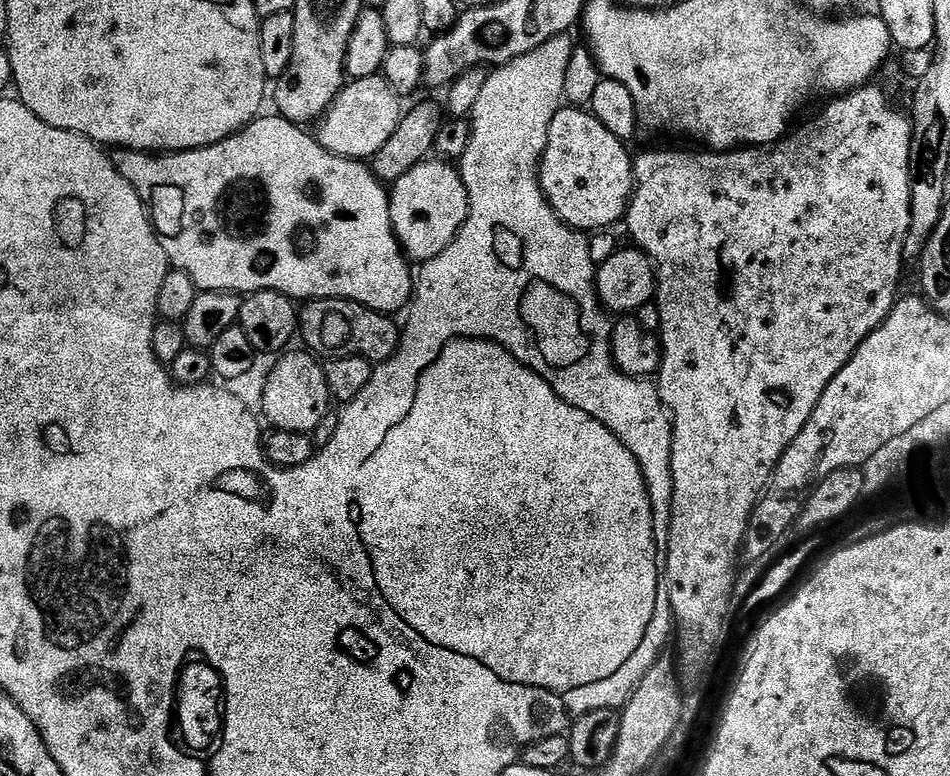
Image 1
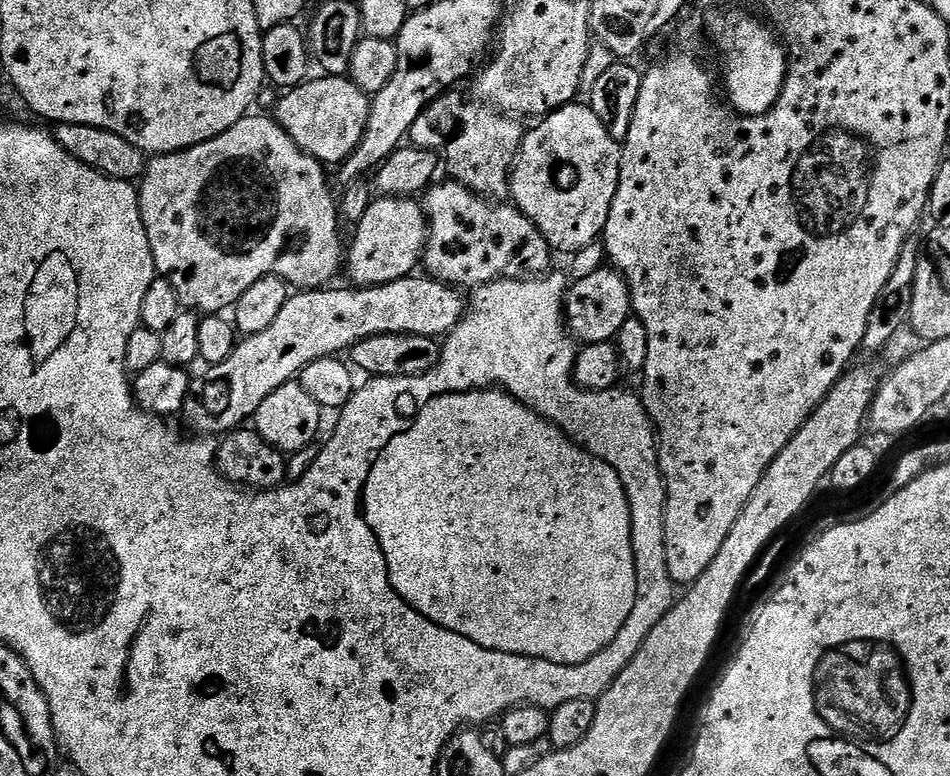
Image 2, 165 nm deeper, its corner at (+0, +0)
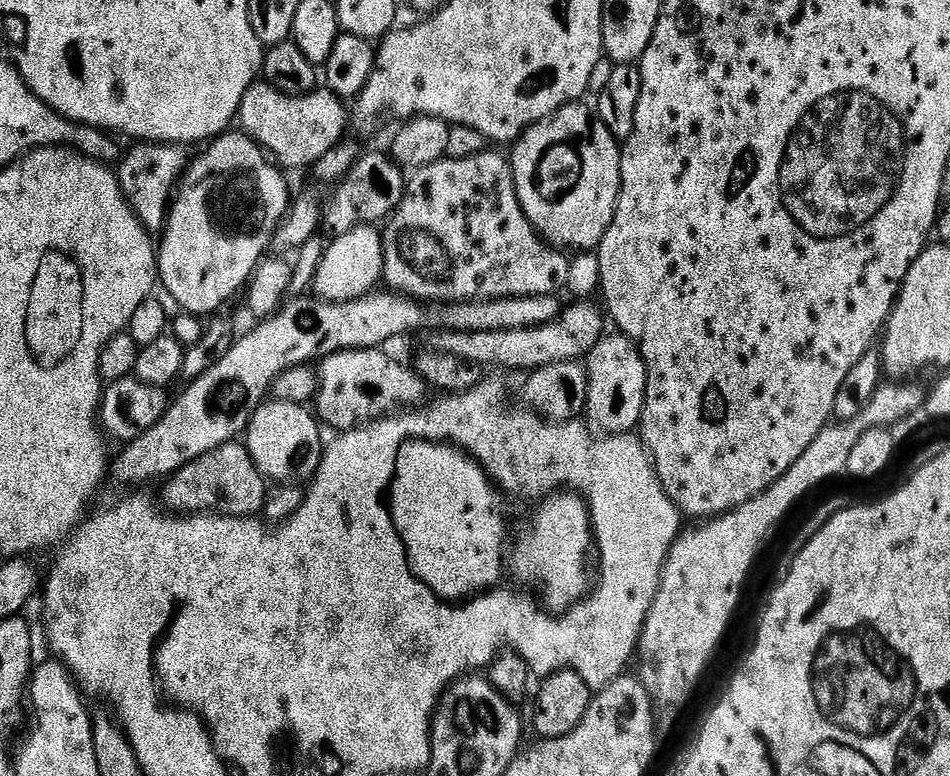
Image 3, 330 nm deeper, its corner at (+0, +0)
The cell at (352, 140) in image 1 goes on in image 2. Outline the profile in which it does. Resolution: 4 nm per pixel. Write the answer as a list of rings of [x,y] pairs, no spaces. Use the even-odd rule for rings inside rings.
[[[327,74],[321,75],[319,77],[321,80],[315,80],[315,78],[309,79],[307,82],[300,84],[296,88],[289,88],[287,91],[283,93],[284,96],[280,100],[280,105],[277,106],[276,112],[274,111],[275,119],[278,121],[280,125],[286,130],[286,134],[290,134],[290,138],[299,146],[299,148],[304,149],[304,151],[309,152],[314,159],[320,161],[321,164],[325,166],[339,166],[344,163],[345,160],[350,158],[350,154],[354,154],[356,152],[356,147],[360,145],[362,142],[362,138],[366,134],[366,126],[368,125],[368,115],[370,114],[370,110],[372,109],[370,103],[369,93],[361,90],[356,83],[349,78],[348,76],[329,76]]]

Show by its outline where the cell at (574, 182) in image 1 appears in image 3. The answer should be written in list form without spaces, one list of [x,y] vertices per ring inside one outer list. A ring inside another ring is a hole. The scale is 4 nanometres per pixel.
[[[580,102],[568,104],[559,108],[555,116],[526,129],[515,141],[510,155],[518,202],[526,218],[551,247],[557,250],[572,248],[573,253],[599,249],[620,197],[621,145],[600,121],[599,115],[591,107],[583,108],[582,105]]]

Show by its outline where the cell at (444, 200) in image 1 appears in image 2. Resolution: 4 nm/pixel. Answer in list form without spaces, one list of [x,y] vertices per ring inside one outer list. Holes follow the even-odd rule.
[[[380,196],[373,199],[370,210],[362,214],[362,222],[354,226],[356,237],[346,248],[346,272],[353,285],[374,288],[377,284],[389,284],[401,280],[403,276],[411,276],[421,267],[424,245],[428,243],[428,218],[424,209],[415,199],[403,196]]]

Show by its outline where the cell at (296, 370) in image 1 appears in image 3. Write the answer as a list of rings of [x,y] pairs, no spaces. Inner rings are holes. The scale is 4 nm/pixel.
[[[269,399],[253,414],[246,429],[246,443],[258,470],[269,481],[308,482],[316,475],[326,444],[320,441],[317,417],[308,411],[302,404]]]

